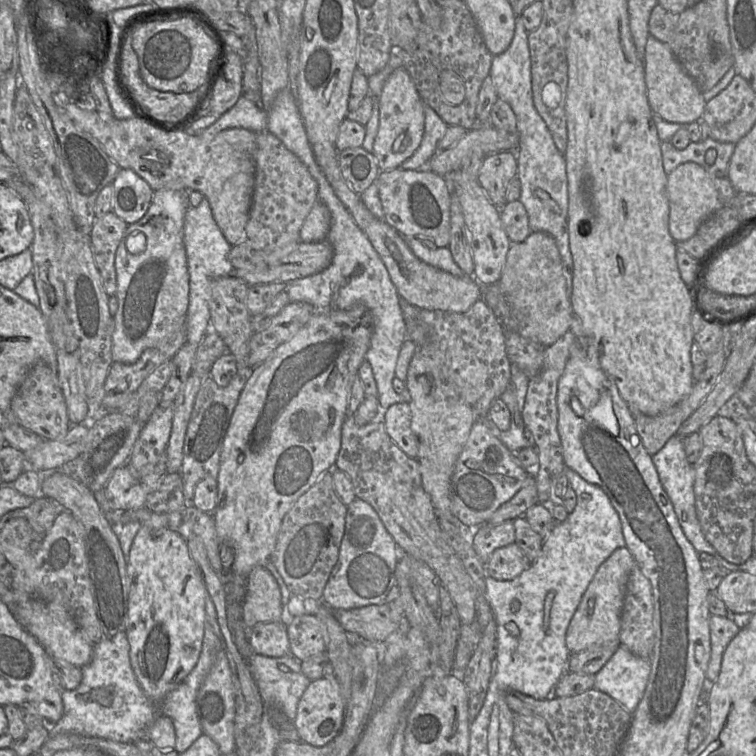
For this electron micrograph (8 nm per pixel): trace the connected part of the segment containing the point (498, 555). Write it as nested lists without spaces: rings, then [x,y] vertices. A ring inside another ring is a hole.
[[[514,542],[493,551],[486,563],[487,575],[500,581],[518,577],[529,565],[526,556]]]

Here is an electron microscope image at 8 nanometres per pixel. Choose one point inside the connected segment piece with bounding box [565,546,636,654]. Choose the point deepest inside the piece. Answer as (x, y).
(597, 620)

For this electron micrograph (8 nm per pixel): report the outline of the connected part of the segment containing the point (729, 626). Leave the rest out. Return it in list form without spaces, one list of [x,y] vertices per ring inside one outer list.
[[[710,615],[711,656],[705,674],[709,681],[714,682],[718,678],[723,654],[731,640],[742,628],[748,616],[750,615]]]

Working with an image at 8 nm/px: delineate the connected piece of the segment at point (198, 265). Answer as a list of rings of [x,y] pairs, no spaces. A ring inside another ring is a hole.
[[[205,198],[196,207],[189,206],[184,219],[183,242],[189,274],[189,305],[186,316],[187,343],[198,345],[211,330],[209,300],[214,281],[232,275],[234,267],[229,260],[232,245],[228,243],[215,222],[209,201]]]

